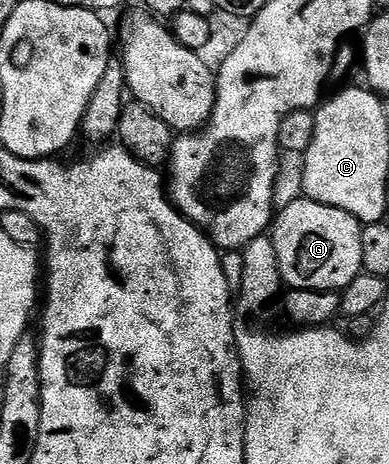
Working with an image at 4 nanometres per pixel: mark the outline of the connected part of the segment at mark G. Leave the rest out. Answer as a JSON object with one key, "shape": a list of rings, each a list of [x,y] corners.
{"shape":[[[308,198],[300,199],[291,201],[282,212],[280,209],[271,225],[271,239],[282,281],[293,290],[343,290],[363,272],[363,225],[347,214],[347,210],[332,208]]]}

